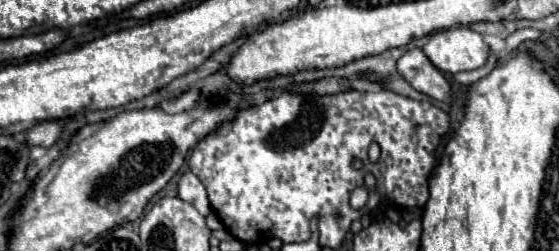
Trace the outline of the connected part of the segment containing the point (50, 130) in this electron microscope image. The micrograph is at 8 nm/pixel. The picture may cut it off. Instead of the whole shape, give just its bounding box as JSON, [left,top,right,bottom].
[25,122,61,148]

